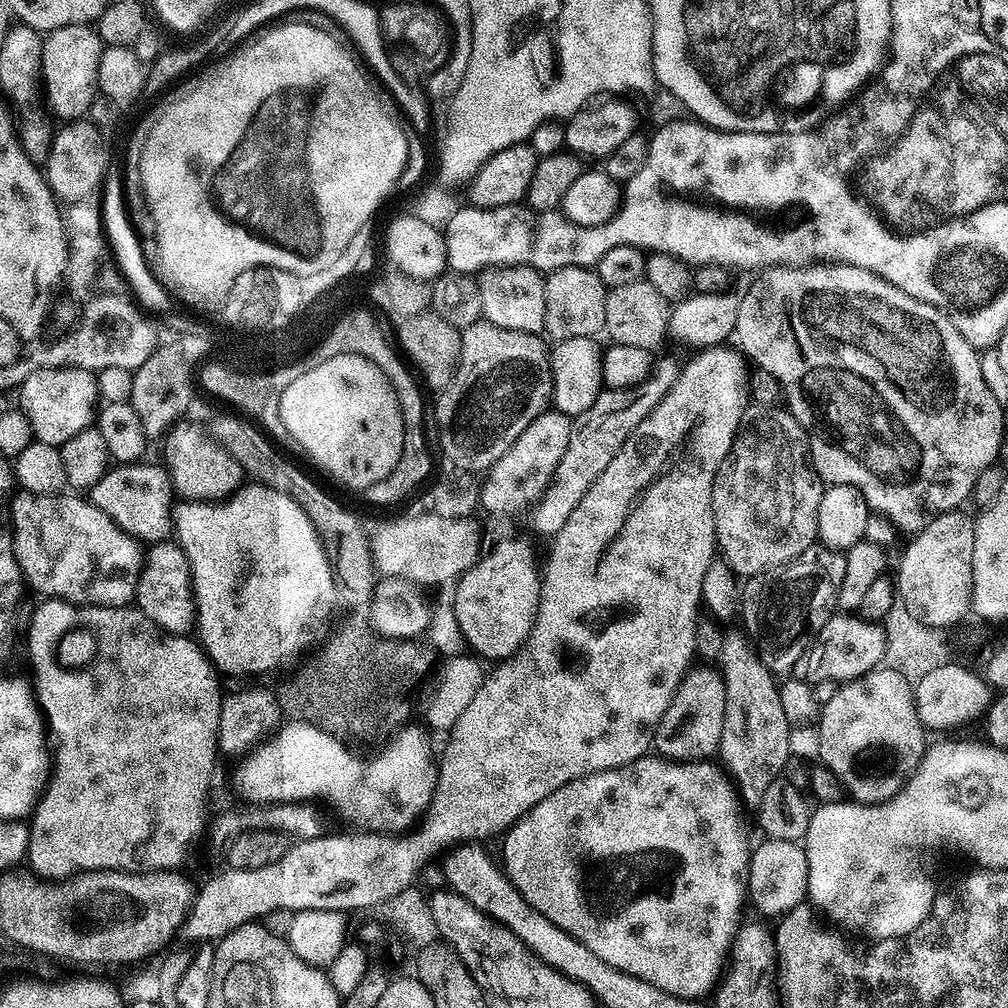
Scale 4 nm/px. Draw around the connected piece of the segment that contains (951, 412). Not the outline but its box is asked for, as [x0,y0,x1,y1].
[734,262,1006,533]

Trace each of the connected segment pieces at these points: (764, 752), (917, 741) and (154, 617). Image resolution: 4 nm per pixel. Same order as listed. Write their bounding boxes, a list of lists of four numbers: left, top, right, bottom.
[[718,630,793,806],[818,666,926,805],[135,539,194,633]]

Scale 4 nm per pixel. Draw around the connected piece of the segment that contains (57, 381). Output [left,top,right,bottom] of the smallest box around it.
[18,368,98,448]

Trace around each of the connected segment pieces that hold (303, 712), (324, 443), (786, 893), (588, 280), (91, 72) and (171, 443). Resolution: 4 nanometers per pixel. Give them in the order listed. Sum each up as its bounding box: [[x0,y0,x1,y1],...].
[[275,614,438,750],[280,354,404,490],[746,839,808,918],[544,266,608,341],[39,24,102,122],[163,418,246,500]]

